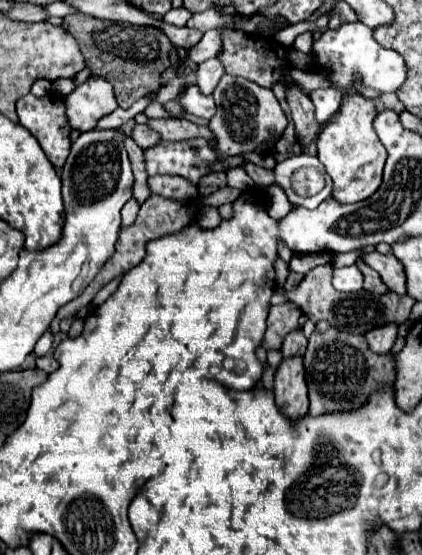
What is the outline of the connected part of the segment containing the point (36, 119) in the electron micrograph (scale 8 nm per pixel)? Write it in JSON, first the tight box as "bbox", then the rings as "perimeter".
{"bbox":[17,93,71,169],"perimeter":[[[29,93],[17,101],[17,115],[19,123],[35,135],[53,167],[61,169],[71,147],[63,99],[55,93],[41,99]]]}

